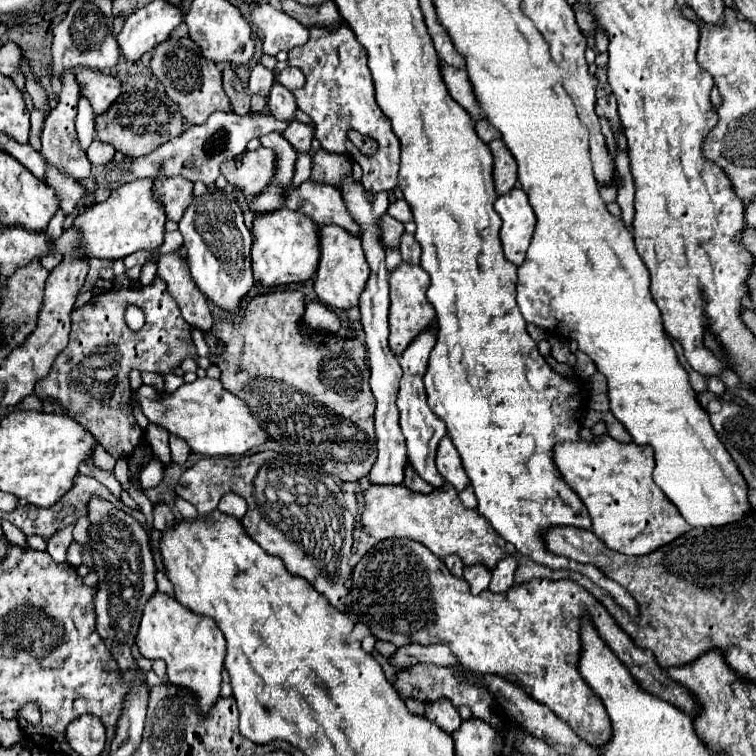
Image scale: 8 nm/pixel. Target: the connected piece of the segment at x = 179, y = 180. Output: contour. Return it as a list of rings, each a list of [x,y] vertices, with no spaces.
[[[156,177],[152,179],[154,199],[162,205],[164,213],[172,221],[180,221],[186,205],[192,201],[192,183],[184,177]]]

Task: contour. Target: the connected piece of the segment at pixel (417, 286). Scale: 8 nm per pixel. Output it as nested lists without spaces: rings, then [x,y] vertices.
[[[400,263],[389,275],[389,337],[388,343],[390,349],[400,355],[406,345],[428,325],[436,323],[436,313],[434,307],[426,301],[426,289],[430,285],[430,277],[428,273],[420,267],[420,265],[412,265],[412,263]]]

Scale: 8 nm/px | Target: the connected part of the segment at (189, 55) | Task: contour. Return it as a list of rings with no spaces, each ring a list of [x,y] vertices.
[[[166,39],[158,43],[152,51],[148,69],[152,75],[164,85],[166,95],[180,107],[182,119],[192,123],[204,123],[212,113],[224,111],[230,113],[232,105],[222,89],[222,73],[218,71],[214,61],[208,61],[202,57],[202,51],[192,39]]]

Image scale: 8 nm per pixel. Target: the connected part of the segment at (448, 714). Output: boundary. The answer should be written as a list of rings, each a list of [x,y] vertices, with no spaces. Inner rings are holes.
[[[438,699],[434,703],[428,703],[426,705],[426,717],[432,723],[436,723],[440,729],[444,729],[446,733],[456,731],[460,727],[460,723],[462,723],[456,707],[446,699]]]

